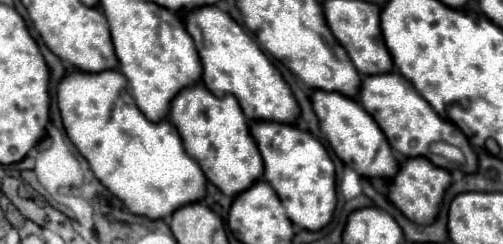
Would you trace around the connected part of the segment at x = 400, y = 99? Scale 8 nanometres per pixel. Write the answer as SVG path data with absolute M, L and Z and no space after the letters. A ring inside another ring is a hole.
M389 72L389 74L375 74L367 76L361 84L357 100L361 106L377 120L379 128L385 132L391 148L405 156L405 158L417 158L417 156L427 156L429 154L429 144L433 142L447 142L463 150L465 160L469 164L469 172L477 172L477 154L473 146L469 144L467 136L449 120L441 120L437 112L429 106L429 102L409 84L407 78L403 78L399 72Z

